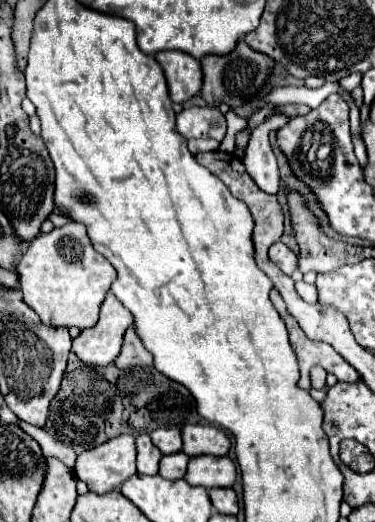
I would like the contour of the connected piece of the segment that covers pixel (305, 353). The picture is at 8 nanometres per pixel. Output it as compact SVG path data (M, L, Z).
M273 288L271 290L271 302L275 306L275 310L279 312L279 316L283 318L283 322L287 324L289 330L289 342L293 346L293 352L297 356L299 362L299 388L309 388L309 368L311 366L323 366L327 372L333 372L337 376L337 380L341 382L359 382L359 374L355 374L355 370L351 370L351 366L333 350L333 346L327 346L323 342L315 342L309 340L303 330L299 328L299 324L295 322L295 318L291 318L291 314L287 312L287 306L283 302L283 298L279 298L279 292Z

